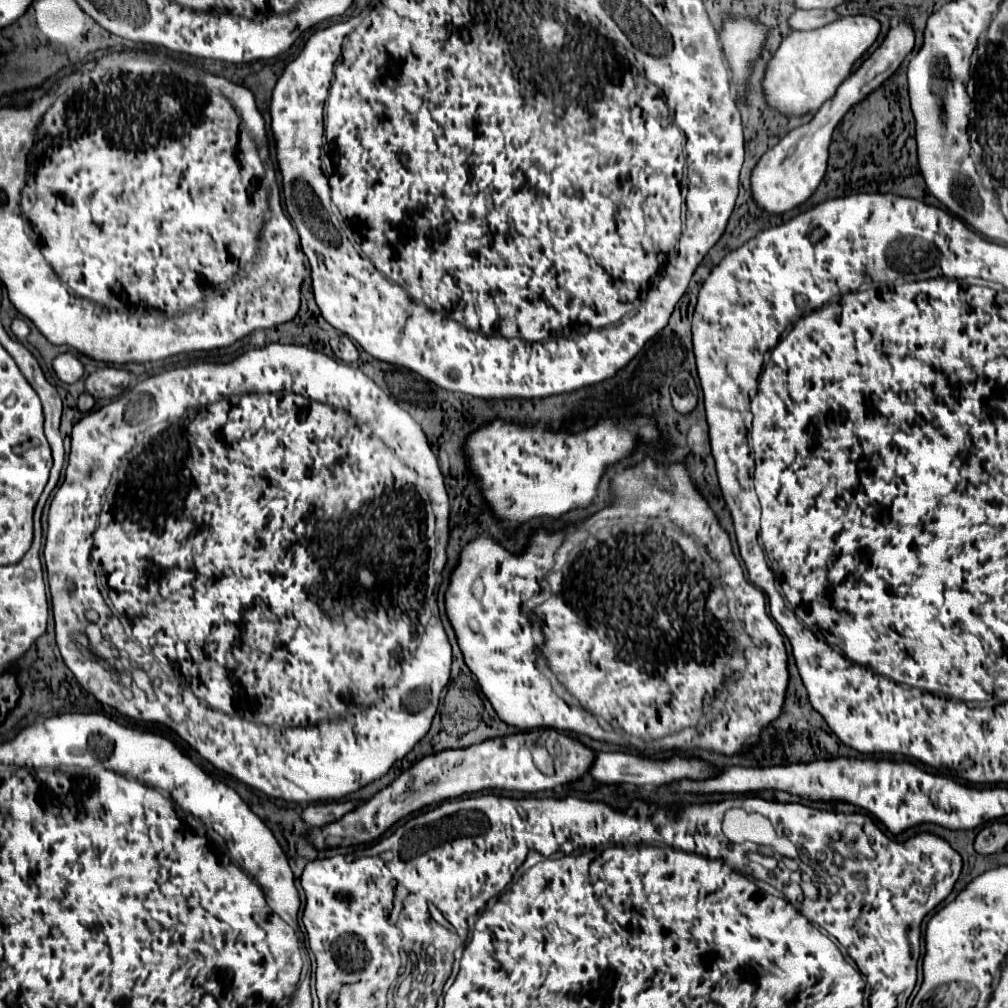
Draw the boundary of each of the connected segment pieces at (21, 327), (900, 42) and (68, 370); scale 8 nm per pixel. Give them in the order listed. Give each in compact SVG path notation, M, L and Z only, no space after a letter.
M16 318L16 320L12 322L12 332L16 334L16 338L18 338L20 342L26 342L26 338L28 338L28 334L30 334L30 328L28 328L28 324L26 324L22 318Z
M900 20L896 26L892 26L884 38L884 42L870 54L868 60L862 62L862 66L850 74L838 88L838 92L822 104L822 108L814 114L812 122L806 126L800 126L792 132L788 132L774 148L770 148L760 162L754 168L752 174L752 194L754 200L772 214L782 214L792 210L794 206L802 204L816 186L820 184L824 170L826 170L826 160L828 160L828 146L830 146L830 136L840 122L840 118L860 100L864 100L866 94L870 94L874 88L878 88L884 80L888 80L896 68L902 64L906 54L914 48L914 28L910 20Z
M64 352L54 360L54 370L58 374L58 378L66 384L74 384L76 380L82 378L84 374L84 364L80 362L80 358L72 352Z

